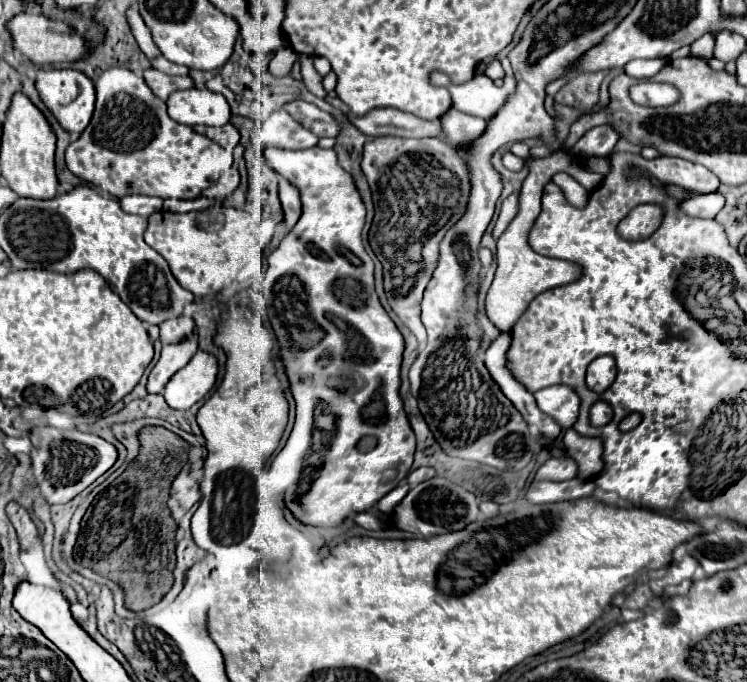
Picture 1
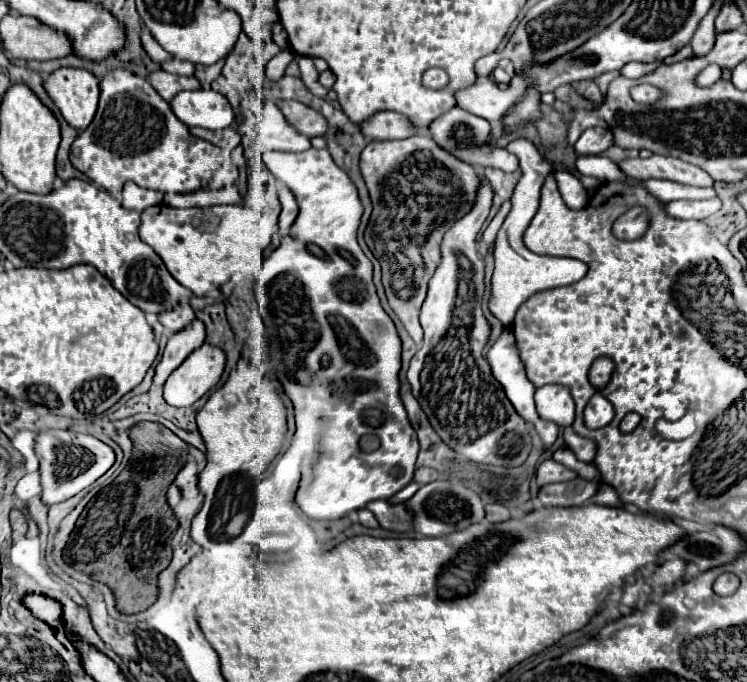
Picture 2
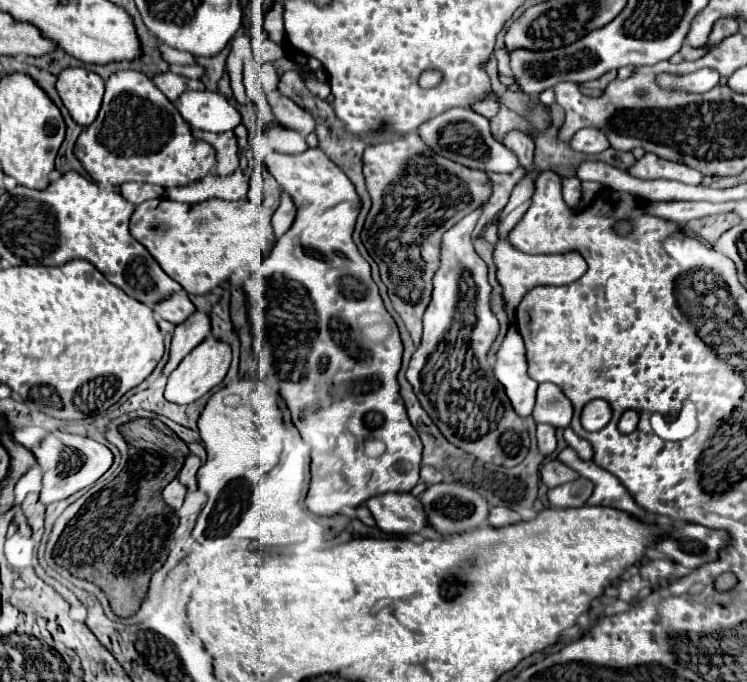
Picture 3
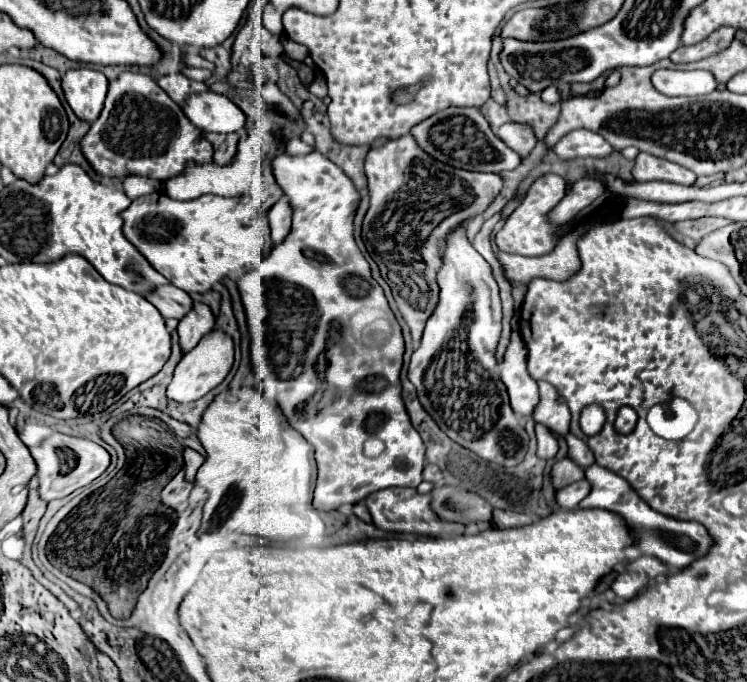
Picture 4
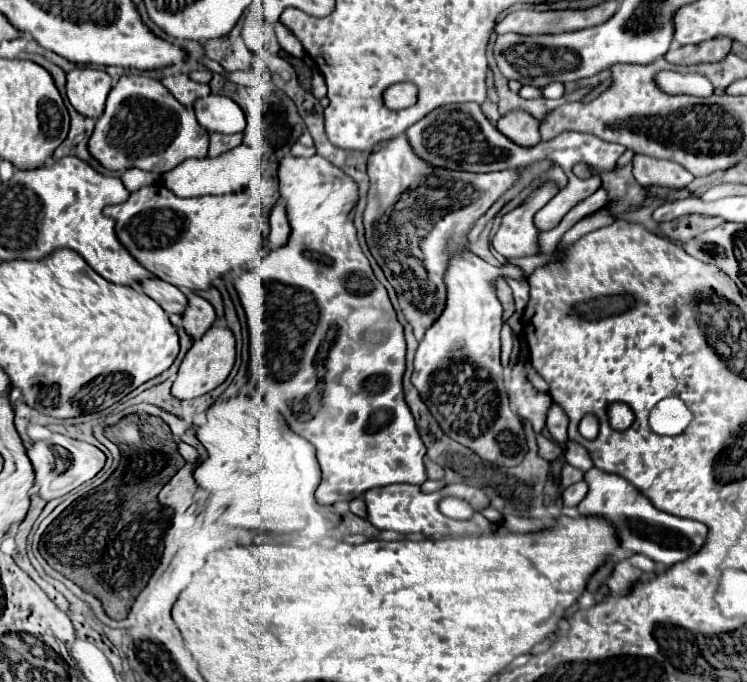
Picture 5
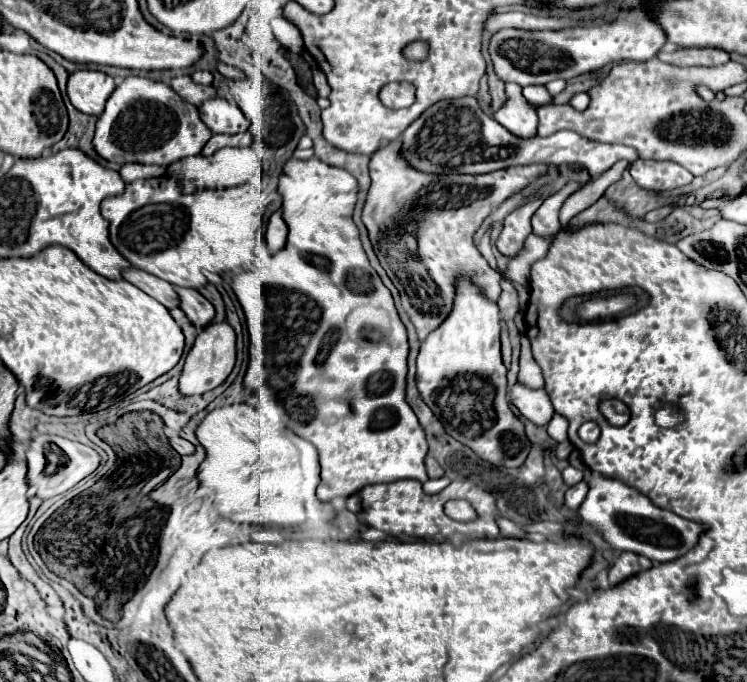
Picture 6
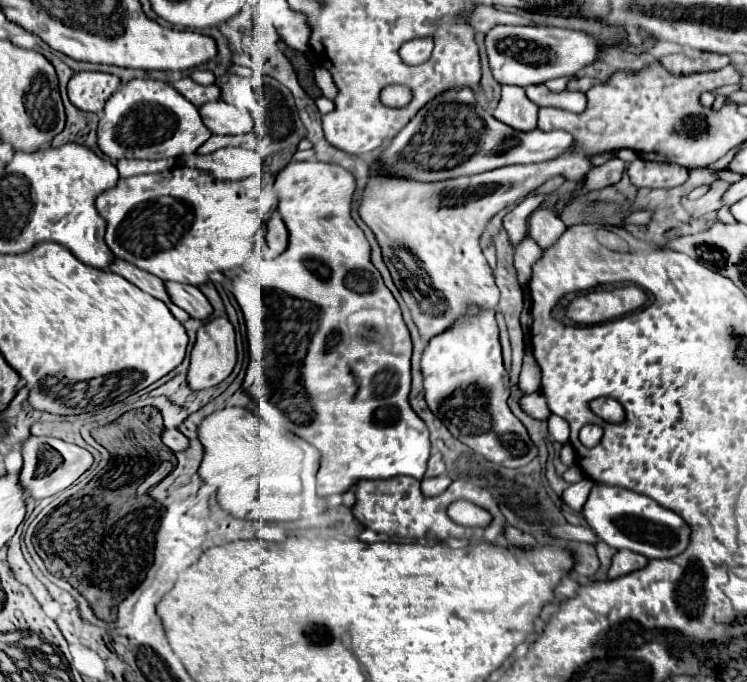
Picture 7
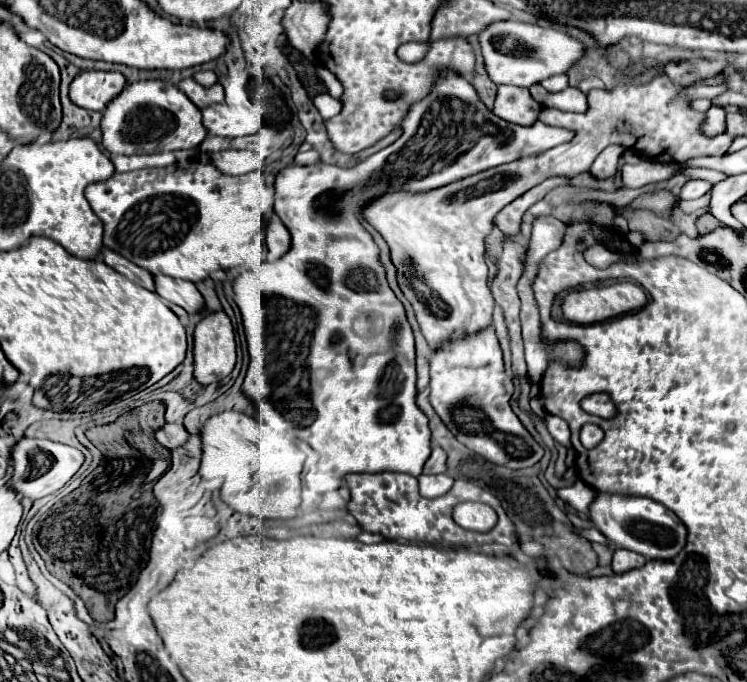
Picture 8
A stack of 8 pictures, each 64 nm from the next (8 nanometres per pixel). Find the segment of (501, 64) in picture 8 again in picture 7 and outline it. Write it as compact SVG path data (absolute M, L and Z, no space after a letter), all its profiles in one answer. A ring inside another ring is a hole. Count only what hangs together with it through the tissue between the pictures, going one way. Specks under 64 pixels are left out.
M502 24L492 28L486 38L486 54L492 76L500 84L514 84L514 86L532 86L542 84L546 80L568 76L572 78L580 68L596 60L598 46L592 36L584 32L574 32L566 28L554 26L512 26Z

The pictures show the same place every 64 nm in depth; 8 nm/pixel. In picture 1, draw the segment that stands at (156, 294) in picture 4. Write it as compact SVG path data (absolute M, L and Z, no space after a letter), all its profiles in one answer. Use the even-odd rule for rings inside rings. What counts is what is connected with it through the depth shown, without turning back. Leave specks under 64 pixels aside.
M180 316L180 318L172 318L164 324L160 324L160 338L164 344L172 344L178 342L182 338L186 338L188 334L192 334L194 330L194 320L192 316Z

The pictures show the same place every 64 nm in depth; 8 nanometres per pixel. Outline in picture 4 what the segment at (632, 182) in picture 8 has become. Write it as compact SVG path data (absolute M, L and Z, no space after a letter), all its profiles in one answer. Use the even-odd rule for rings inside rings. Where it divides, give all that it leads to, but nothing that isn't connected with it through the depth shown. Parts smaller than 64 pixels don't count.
M640 152L632 169L633 178L637 180L667 180L669 182L693 185L696 174L680 164L668 162L664 158L656 158L652 154Z

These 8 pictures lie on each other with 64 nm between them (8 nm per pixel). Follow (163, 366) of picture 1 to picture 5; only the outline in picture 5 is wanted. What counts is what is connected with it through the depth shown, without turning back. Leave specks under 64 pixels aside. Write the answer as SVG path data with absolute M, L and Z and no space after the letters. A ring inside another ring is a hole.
M186 290L184 294L188 294L188 310L184 310L184 328L190 336L200 338L216 320L214 308L208 300L200 298L192 290Z

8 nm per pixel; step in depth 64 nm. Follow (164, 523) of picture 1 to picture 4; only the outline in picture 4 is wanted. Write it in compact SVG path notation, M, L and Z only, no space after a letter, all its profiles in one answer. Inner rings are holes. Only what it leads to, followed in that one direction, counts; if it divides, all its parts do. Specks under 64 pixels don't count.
M128 416L128 418L124 418L124 420L120 420L114 428L112 428L112 434L114 434L114 438L124 446L124 450L126 450L126 464L124 464L124 468L122 470L118 470L118 474L106 484L106 486L102 486L102 488L98 488L96 492L92 492L88 498L84 498L60 524L58 524L58 528L56 528L56 532L50 536L50 540L48 540L48 544L46 544L46 556L48 556L48 560L50 560L50 564L52 566L56 566L56 568L60 568L64 574L68 574L68 576L72 576L74 580L78 580L78 582L84 582L84 584L88 584L92 590L96 590L98 594L100 594L100 598L108 604L108 610L110 610L110 614L114 616L114 618L128 618L130 614L132 614L132 610L134 610L134 606L136 606L136 600L138 600L138 596L144 592L144 588L146 588L146 584L148 584L148 580L150 580L150 576L154 574L154 558L156 558L156 570L158 570L158 566L160 566L160 562L162 562L162 558L164 558L164 552L166 552L166 542L168 542L168 532L170 532L170 528L174 528L174 516L172 516L172 508L166 508L162 502L160 502L160 490L184 468L184 458L182 458L182 444L176 440L176 434L174 434L174 440L172 440L172 428L168 426L168 424L164 424L162 420L158 420L158 418L144 418L144 416Z

